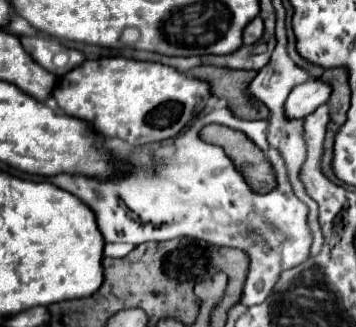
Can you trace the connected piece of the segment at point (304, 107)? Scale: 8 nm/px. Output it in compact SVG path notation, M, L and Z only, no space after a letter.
M309 79L301 85L297 85L287 101L285 101L285 117L287 119L303 119L311 111L315 111L319 105L327 103L331 95L331 87L325 83L319 83L315 79Z

